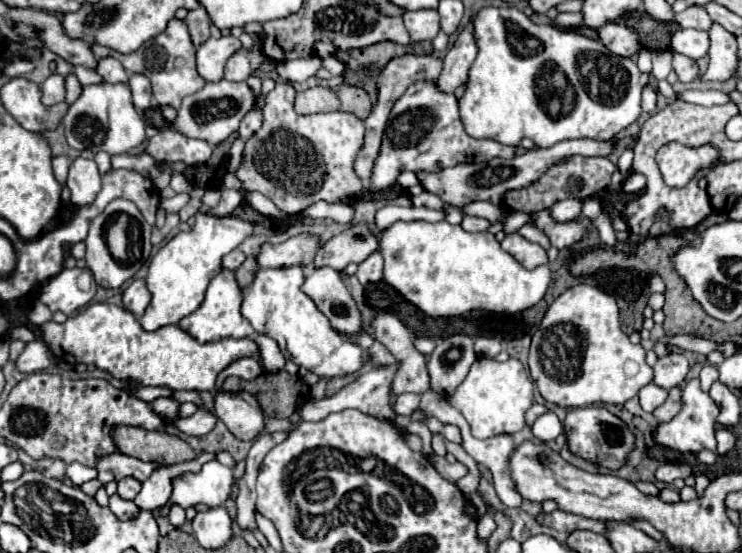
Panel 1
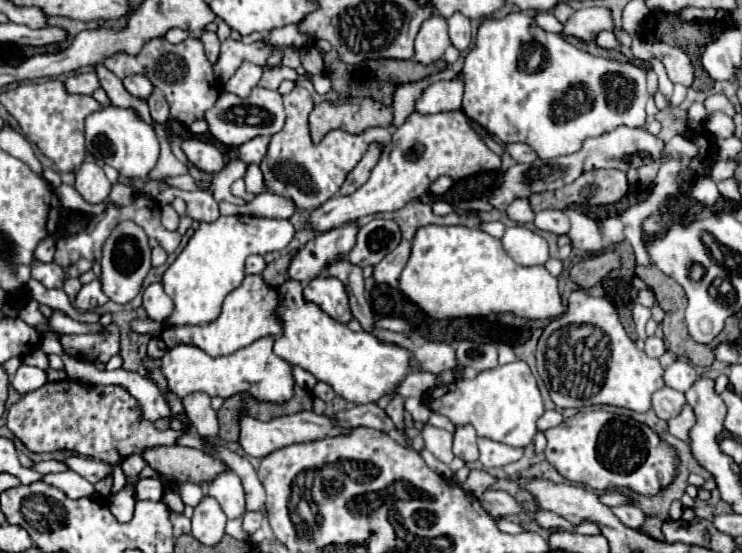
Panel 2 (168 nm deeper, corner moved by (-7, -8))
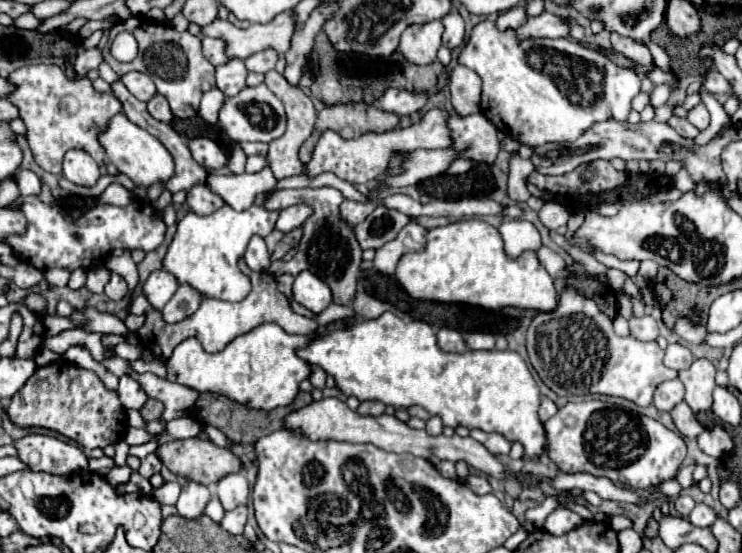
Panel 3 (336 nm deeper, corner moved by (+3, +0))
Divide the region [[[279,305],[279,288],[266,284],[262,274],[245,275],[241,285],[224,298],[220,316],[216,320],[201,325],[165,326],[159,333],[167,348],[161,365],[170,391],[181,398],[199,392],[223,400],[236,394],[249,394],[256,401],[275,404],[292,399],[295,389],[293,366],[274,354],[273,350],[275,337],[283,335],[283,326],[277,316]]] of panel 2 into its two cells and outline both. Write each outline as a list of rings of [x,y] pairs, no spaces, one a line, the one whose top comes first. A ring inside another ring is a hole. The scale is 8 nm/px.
[[[262,274],[245,275],[241,285],[224,298],[216,320],[201,325],[165,326],[159,337],[167,350],[178,345],[194,345],[211,357],[231,355],[261,337],[283,335],[283,326],[277,316],[279,305],[279,288],[266,284]]]
[[[274,336],[261,337],[222,357],[211,357],[194,345],[178,345],[166,350],[161,365],[168,388],[181,398],[196,392],[223,400],[236,394],[249,394],[256,401],[282,404],[294,396],[295,380],[292,364],[274,354],[274,345]]]

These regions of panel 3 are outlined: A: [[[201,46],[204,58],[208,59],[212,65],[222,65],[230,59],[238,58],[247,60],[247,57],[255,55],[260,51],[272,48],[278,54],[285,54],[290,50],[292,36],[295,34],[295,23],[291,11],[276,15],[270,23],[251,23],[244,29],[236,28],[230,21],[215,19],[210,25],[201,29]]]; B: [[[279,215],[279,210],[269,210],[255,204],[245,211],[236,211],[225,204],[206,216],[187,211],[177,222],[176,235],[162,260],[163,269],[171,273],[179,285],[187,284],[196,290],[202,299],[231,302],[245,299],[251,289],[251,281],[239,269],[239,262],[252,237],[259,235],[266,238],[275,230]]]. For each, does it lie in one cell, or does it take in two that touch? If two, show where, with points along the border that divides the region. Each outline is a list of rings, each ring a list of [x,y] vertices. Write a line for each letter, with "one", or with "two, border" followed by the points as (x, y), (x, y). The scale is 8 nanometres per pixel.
A: two, border (202, 35), (218, 37), (224, 43), (224, 54), (228, 60)
B: one

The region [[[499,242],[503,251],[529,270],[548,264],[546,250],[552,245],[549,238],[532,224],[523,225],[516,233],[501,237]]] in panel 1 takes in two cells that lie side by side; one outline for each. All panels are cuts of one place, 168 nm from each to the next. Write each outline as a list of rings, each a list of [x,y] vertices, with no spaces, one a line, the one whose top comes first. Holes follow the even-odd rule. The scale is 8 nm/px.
[[[532,224],[523,225],[523,227],[520,227],[516,233],[519,234],[520,237],[523,237],[523,239],[526,239],[531,243],[536,243],[536,245],[543,247],[545,250],[552,247],[549,238],[539,231],[539,229],[533,227]]]
[[[512,233],[499,239],[500,247],[509,253],[520,265],[531,270],[539,265],[548,264],[547,253],[543,247],[531,243],[517,233]]]

